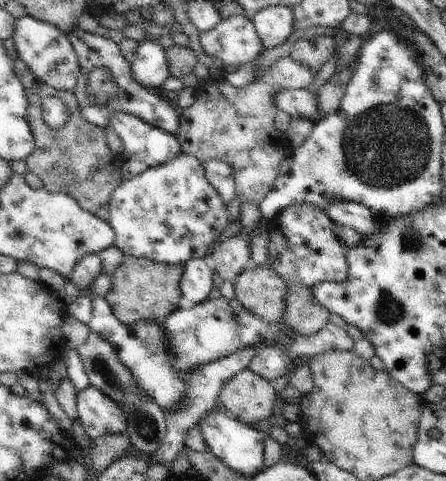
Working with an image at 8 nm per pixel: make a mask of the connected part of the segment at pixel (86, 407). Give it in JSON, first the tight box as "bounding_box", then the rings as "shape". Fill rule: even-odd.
{"bounding_box":[77,386,128,440],"shape":[[[87,386],[77,392],[78,420],[91,440],[103,435],[123,433],[128,428],[125,410],[101,389]]]}

